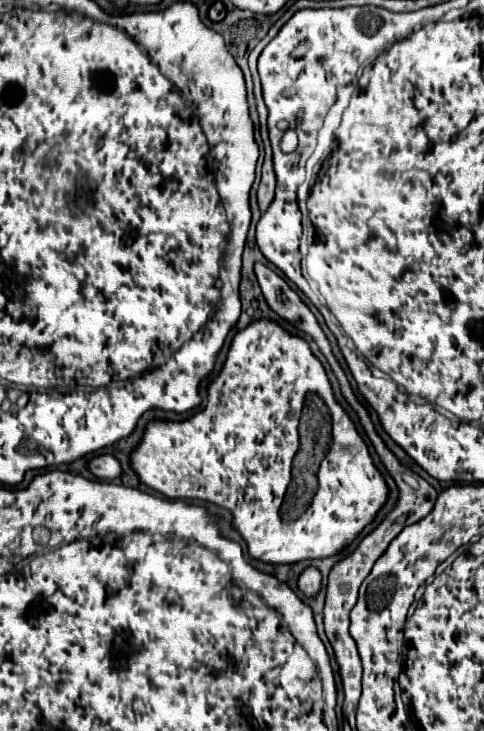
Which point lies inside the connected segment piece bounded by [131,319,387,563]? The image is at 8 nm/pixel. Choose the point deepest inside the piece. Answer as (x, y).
(237, 453)

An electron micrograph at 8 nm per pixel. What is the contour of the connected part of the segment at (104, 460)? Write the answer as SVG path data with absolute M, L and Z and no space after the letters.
M99 455L99 457L91 459L89 471L99 479L109 479L109 481L121 477L121 473L123 473L119 459L113 457L113 455Z

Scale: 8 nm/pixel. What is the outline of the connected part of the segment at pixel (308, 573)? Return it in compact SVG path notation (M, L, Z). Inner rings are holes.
M305 567L299 575L299 589L305 595L315 595L321 589L321 573L317 567Z

